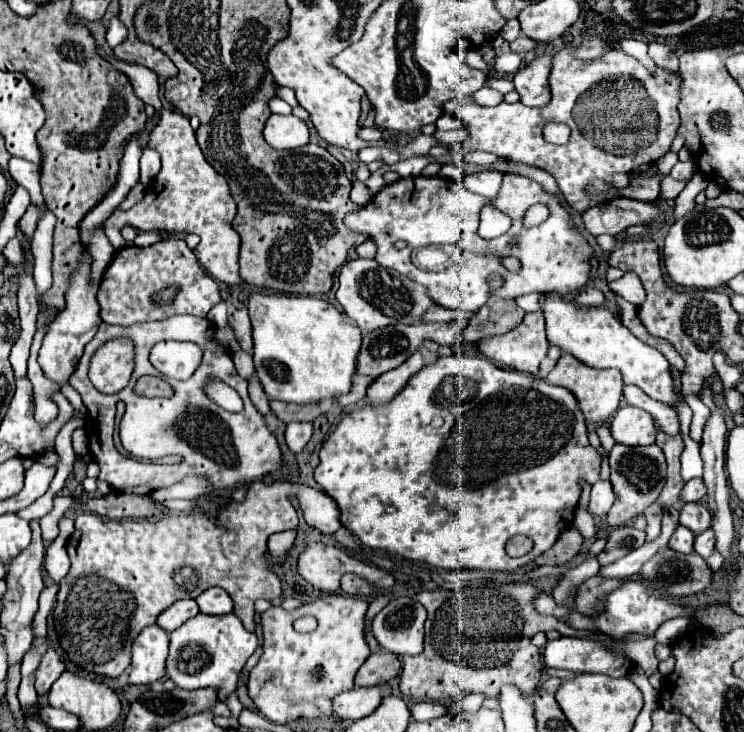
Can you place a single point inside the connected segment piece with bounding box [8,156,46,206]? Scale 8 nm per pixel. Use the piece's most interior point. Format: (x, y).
(26, 173)

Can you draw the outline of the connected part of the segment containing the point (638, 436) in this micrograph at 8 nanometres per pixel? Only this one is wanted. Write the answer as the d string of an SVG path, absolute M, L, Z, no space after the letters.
M622 406L616 410L610 422L610 432L612 438L624 446L650 446L656 442L652 416L634 406Z

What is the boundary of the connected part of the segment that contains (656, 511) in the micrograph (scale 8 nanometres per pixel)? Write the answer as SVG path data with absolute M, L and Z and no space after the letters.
M654 502L646 512L644 512L646 520L648 520L648 528L646 528L646 534L648 534L648 540L654 540L658 534L660 534L660 520L662 520L662 506L660 502Z

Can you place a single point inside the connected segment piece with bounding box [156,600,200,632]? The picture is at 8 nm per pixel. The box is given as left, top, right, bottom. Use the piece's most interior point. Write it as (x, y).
(174, 616)

